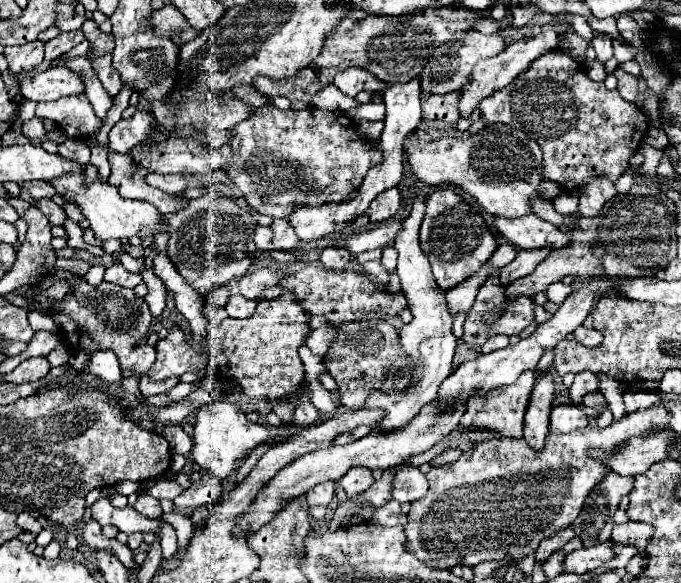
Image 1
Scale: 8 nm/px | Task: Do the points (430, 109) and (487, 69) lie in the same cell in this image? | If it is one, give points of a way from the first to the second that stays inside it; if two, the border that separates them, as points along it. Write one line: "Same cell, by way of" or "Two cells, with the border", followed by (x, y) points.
Two cells, with the border (461, 90), (460, 105), (457, 107), (457, 109), (459, 109), (460, 111), (461, 117)

